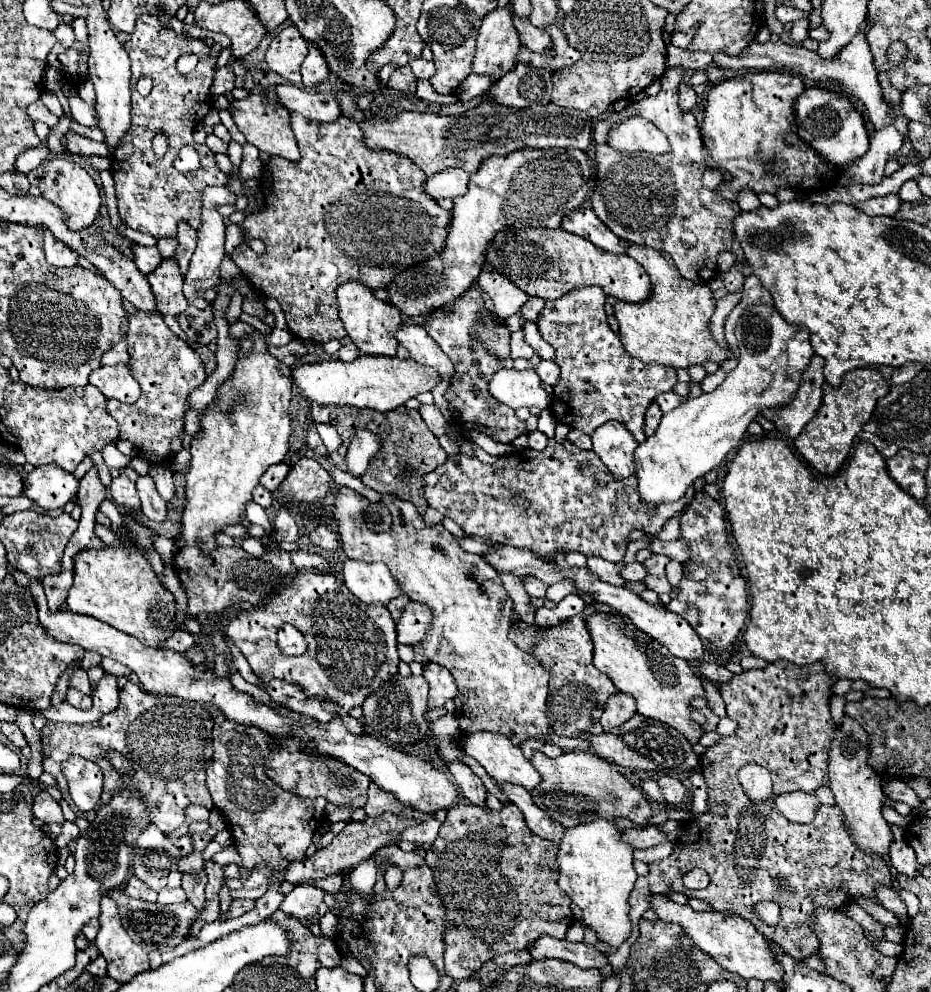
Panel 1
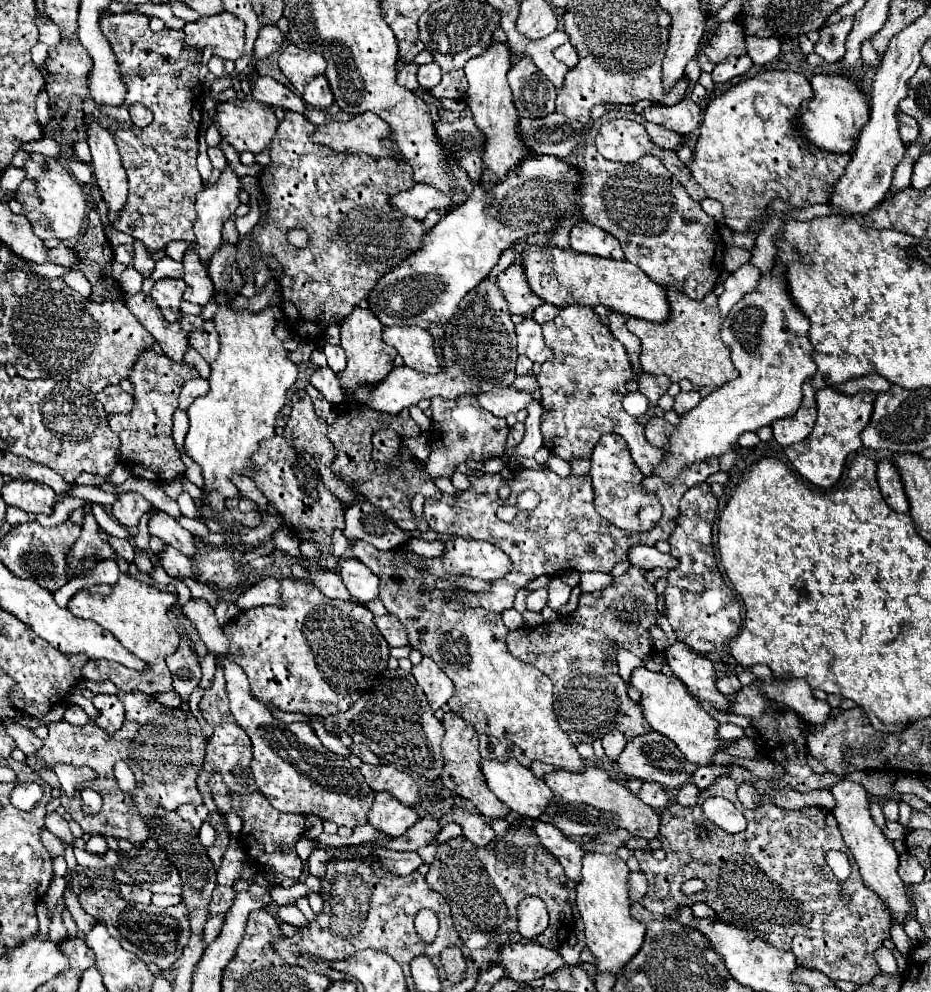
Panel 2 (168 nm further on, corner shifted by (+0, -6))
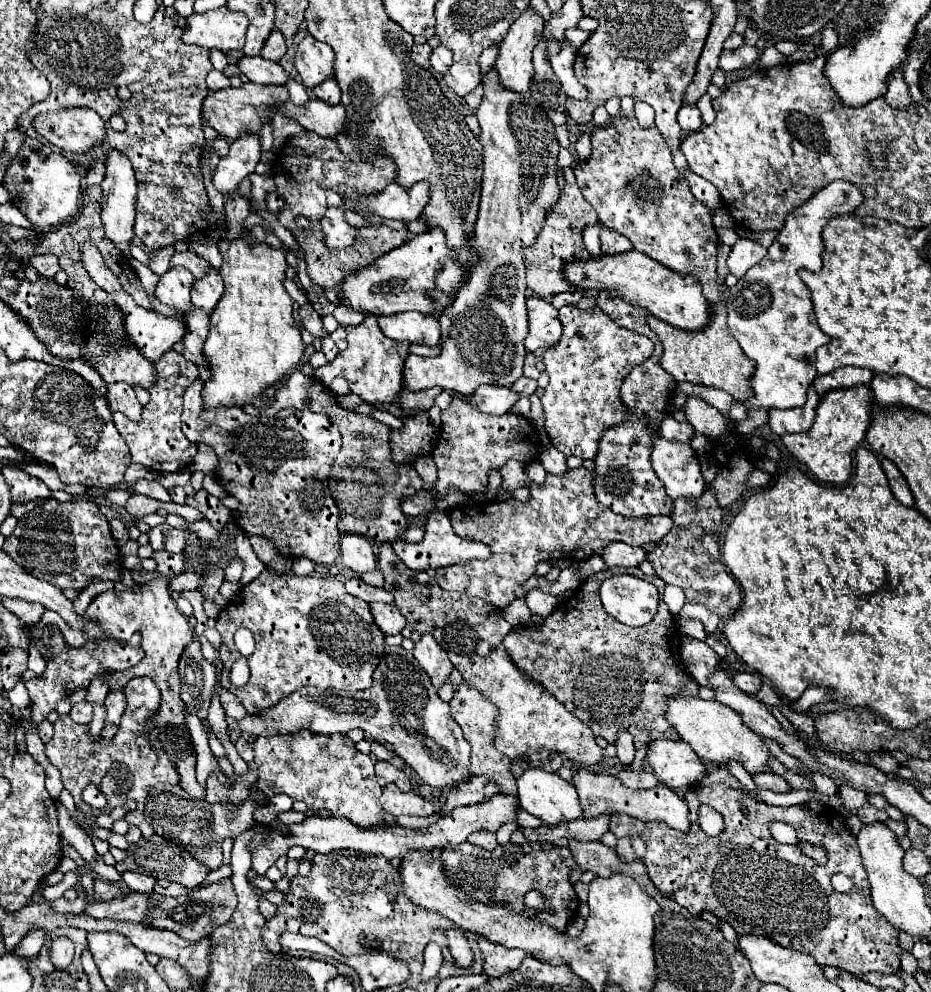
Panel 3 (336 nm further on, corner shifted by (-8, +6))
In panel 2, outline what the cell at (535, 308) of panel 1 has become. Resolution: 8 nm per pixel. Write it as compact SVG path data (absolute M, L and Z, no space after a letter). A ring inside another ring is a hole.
M542 304L540 308L536 308L534 310L534 314L532 314L532 318L538 322L538 324L544 324L544 322L548 322L548 320L552 320L556 314L560 312L560 308L558 306L550 306L550 304Z

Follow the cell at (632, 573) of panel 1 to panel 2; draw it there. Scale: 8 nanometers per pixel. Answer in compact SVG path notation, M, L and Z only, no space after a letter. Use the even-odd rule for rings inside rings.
M584 572L584 574L580 574L578 588L582 590L582 594L586 594L586 592L596 592L596 590L606 588L606 584L608 584L610 580L614 580L614 578L608 576L608 574L600 574L600 572Z

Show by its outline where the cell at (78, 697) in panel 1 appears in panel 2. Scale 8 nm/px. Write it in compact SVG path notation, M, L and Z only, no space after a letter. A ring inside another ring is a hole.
M68 706L66 714L64 714L64 720L74 724L74 726L84 726L90 718L86 716L86 712L80 708L80 706Z

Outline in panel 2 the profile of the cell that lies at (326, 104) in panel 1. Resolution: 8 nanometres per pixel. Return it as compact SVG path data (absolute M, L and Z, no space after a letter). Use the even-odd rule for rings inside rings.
M256 76L252 80L252 96L258 102L264 102L270 106L282 106L286 110L294 110L300 114L306 108L306 104L298 94L294 94L292 90L288 90L284 84L276 82L270 76Z

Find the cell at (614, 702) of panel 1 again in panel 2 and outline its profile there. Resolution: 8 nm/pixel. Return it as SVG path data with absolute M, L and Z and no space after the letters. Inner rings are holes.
M612 730L612 732L608 732L608 734L602 738L602 746L604 746L606 756L608 756L612 762L616 762L618 754L620 754L620 752L624 750L624 746L626 746L626 738L624 738L622 732Z

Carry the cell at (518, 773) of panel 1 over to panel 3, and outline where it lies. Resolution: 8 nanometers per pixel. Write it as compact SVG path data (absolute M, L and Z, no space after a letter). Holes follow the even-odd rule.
M528 768L522 772L522 776L516 778L516 786L518 786L520 806L532 816L544 820L546 824L560 824L564 820L576 820L582 814L576 788L554 772L546 772L542 768Z

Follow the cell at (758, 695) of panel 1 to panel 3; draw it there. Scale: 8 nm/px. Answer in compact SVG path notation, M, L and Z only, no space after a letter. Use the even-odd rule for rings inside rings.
M712 784L698 790L690 790L684 796L688 808L690 808L690 820L692 828L690 832L682 834L678 830L672 830L665 824L652 822L646 824L640 838L646 844L646 856L644 864L648 866L650 880L654 886L670 900L684 906L690 914L700 914L704 910L716 914L718 918L724 918L738 934L756 934L766 936L782 946L794 948L798 952L810 954L816 964L820 966L836 966L842 968L854 976L866 974L866 972L882 972L882 974L896 974L900 970L900 946L898 946L898 934L900 930L894 930L882 914L872 904L870 898L870 884L866 878L866 870L862 866L860 850L856 836L846 828L840 812L830 810L822 802L806 802L796 804L790 808L776 808L768 806L764 802L758 802L754 796L742 792L740 788L732 788L728 784ZM708 804L714 810L718 810L724 816L724 830L718 836L706 836L702 828L698 826L698 806ZM772 822L786 822L796 830L798 842L810 842L820 844L828 850L830 862L826 866L818 866L812 858L804 856L798 844L780 844L770 834ZM836 872L848 874L856 890L850 894L840 894L832 888L830 878Z

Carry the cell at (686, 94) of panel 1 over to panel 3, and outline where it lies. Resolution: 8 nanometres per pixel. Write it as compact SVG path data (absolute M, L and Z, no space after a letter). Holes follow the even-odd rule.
M682 104L682 108L678 110L678 122L686 134L700 130L702 116L700 116L698 106L696 104Z

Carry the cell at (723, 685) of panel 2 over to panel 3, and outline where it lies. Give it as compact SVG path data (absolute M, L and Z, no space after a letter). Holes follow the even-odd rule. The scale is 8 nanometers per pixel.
M736 672L736 674L732 676L732 682L734 682L740 690L744 690L746 694L756 694L758 688L760 688L760 684L762 684L760 676L758 676L758 674L750 674L750 672Z

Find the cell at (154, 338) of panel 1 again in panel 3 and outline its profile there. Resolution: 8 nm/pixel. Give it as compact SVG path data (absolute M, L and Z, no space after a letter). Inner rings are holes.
M174 350L166 352L164 358L158 358L154 362L154 368L158 374L158 382L148 390L150 402L142 410L142 420L140 422L126 420L126 416L122 412L116 412L114 424L130 448L132 462L138 462L156 472L184 470L198 454L198 448L194 442L190 442L182 434L182 428L180 428L182 396L184 396L186 388L198 378L198 368L194 364L190 364L188 360L184 360L184 356Z

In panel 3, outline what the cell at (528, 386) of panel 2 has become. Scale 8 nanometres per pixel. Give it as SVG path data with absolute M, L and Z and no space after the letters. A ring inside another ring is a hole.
M520 376L514 384L512 384L512 390L518 392L520 396L530 396L534 394L538 388L538 382L534 378L528 378L528 376Z

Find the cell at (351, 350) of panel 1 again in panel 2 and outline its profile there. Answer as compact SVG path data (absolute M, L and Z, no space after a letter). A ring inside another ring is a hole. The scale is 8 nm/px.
M326 344L324 350L322 350L328 358L328 366L334 370L334 372L342 372L344 366L346 366L346 354L340 346L332 346L332 344Z

